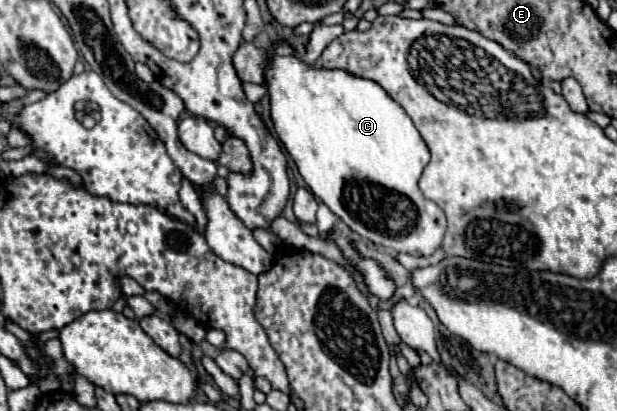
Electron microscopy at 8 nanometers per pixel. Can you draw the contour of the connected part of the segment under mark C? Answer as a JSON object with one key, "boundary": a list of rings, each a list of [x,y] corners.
{"boundary":[[[280,39],[270,43],[264,85],[268,89],[270,117],[278,139],[294,159],[310,191],[328,205],[334,215],[360,237],[396,253],[432,255],[440,247],[446,231],[444,211],[428,201],[418,187],[422,171],[430,163],[430,151],[408,113],[376,81],[340,69],[322,69],[304,63],[294,47]]]}

